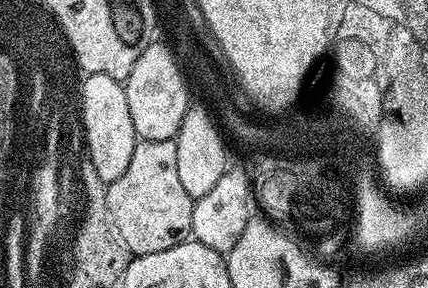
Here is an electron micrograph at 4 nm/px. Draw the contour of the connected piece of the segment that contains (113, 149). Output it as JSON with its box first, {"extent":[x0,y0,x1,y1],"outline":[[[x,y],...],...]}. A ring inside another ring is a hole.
{"extent":[82,75,140,185],"outline":[[[101,75],[99,78],[89,79],[84,86],[82,125],[90,166],[97,182],[109,185],[128,169],[132,153],[140,140],[132,125],[132,113],[128,113],[125,86],[119,80]]]}

